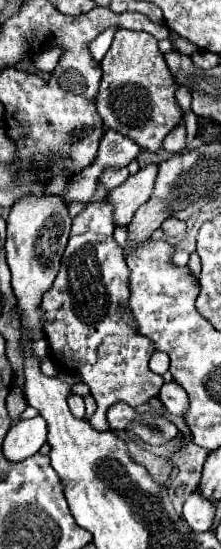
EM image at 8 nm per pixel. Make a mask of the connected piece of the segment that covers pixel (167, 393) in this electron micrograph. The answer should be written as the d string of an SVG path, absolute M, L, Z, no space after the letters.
M175 381L165 383L161 387L159 399L169 413L175 413L175 415L185 415L187 413L187 393Z

